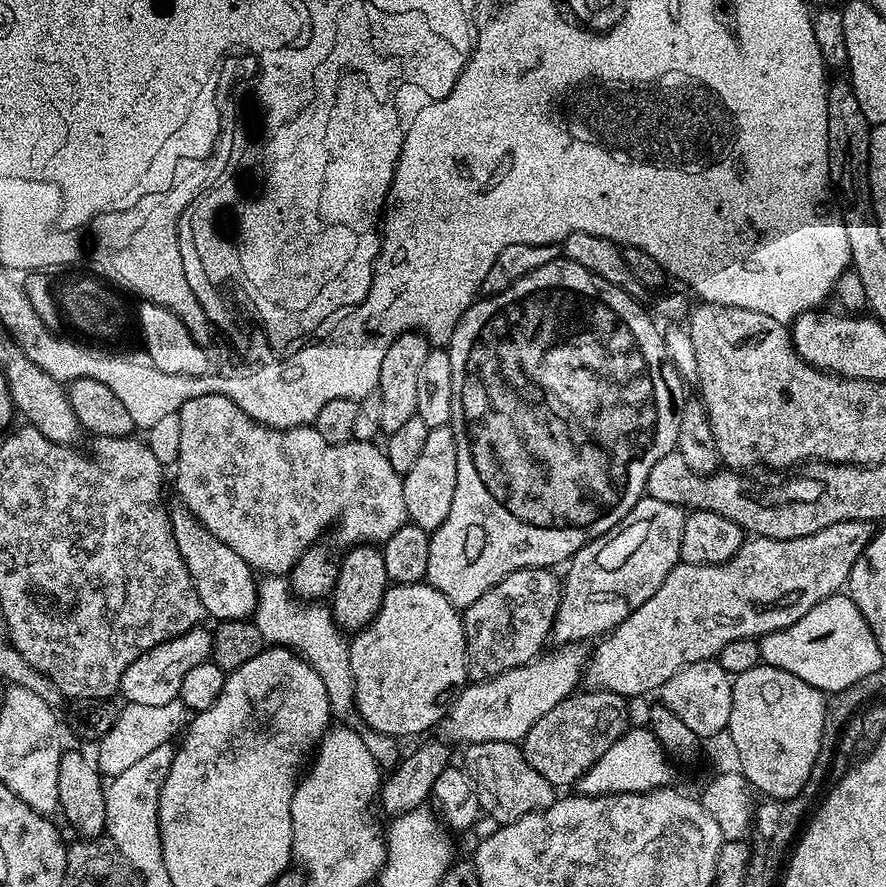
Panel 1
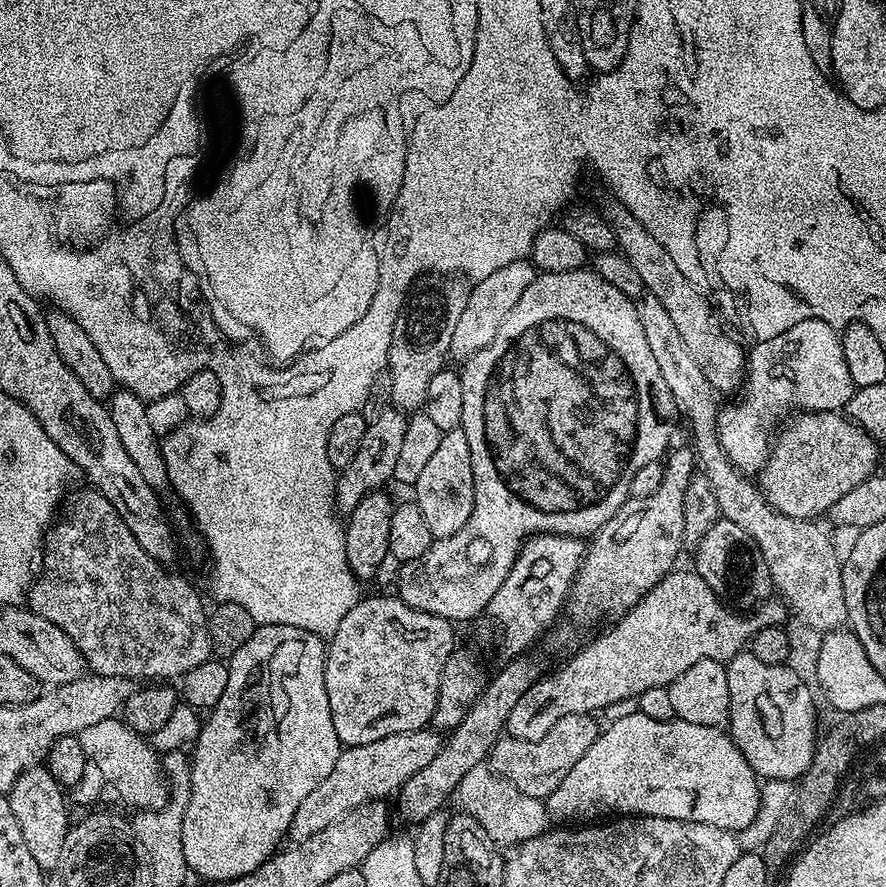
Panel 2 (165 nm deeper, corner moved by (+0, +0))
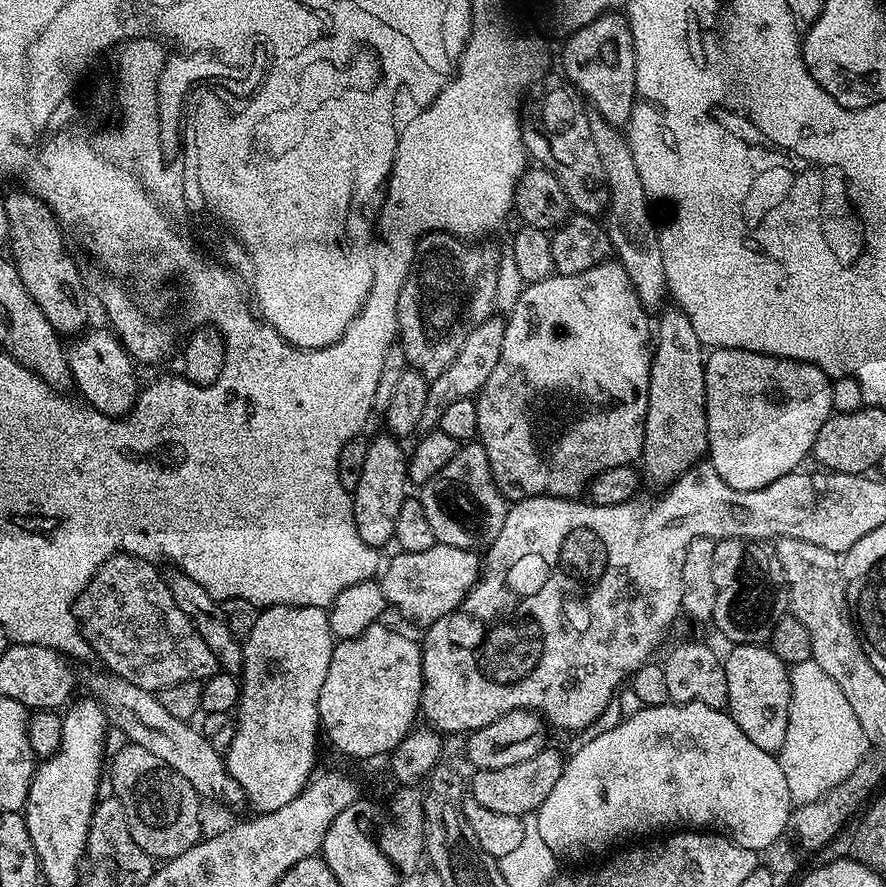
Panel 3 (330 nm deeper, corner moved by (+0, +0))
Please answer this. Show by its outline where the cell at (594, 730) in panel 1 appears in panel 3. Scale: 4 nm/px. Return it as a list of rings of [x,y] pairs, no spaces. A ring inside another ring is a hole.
[[[542,750],[534,754],[534,758],[526,758],[526,762],[518,762],[514,766],[473,771],[472,780],[470,776],[471,799],[498,814],[510,814],[524,818],[527,817],[527,812],[535,813],[549,797],[550,790],[557,785],[558,778],[562,778],[564,769],[565,757],[548,751]]]

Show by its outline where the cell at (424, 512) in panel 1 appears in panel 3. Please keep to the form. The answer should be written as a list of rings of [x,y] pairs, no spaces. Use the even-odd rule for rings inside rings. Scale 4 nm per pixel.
[[[479,442],[461,443],[454,458],[422,485],[418,499],[422,502],[422,510],[426,510],[437,544],[473,550],[479,549],[479,544],[487,545],[500,533],[510,507],[494,482],[490,458]]]

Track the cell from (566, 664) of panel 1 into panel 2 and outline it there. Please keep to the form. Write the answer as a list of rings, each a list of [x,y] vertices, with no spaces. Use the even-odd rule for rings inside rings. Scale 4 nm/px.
[[[427,727],[390,734],[390,738],[378,738],[378,742],[366,742],[366,746],[345,747],[338,762],[334,762],[334,770],[330,770],[330,775],[311,794],[306,794],[302,806],[298,806],[298,814],[292,819],[291,839],[299,842],[310,838],[338,822],[338,818],[350,810],[371,800],[384,800],[391,792],[393,795],[406,781],[414,778],[422,766],[428,765],[441,747],[441,733]]]

